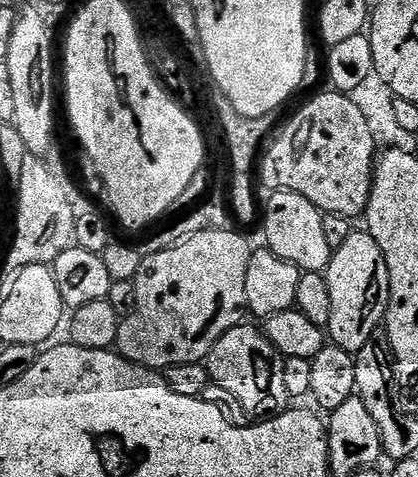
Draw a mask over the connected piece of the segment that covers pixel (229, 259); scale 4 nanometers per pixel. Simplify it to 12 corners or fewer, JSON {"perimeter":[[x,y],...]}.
{"perimeter":[[235,228],[144,257],[122,357],[203,362],[244,321]]}

